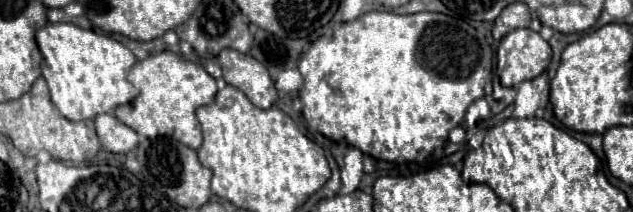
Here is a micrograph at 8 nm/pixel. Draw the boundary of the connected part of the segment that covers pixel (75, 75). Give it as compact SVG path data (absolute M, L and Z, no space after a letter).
M48 22L36 32L36 42L42 52L40 77L46 80L60 116L68 120L96 118L98 114L114 112L116 106L138 96L138 90L126 78L136 56L112 36L84 30L70 22Z

